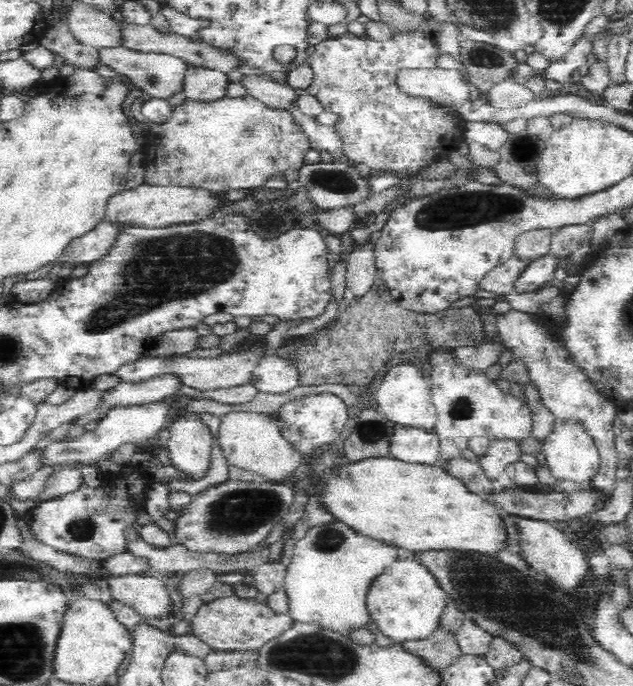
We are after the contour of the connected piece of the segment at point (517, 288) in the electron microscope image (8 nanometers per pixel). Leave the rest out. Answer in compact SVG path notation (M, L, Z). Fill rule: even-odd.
M540 257L536 262L528 266L528 270L522 272L516 285L513 286L513 292L524 294L540 290L542 286L549 284L554 279L554 273L557 270L557 260L552 257Z

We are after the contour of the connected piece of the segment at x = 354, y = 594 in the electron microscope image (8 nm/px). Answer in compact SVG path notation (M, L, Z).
M334 520L320 525L312 526L306 536L297 540L293 548L293 555L283 586L289 596L288 614L304 624L318 625L332 631L345 635L350 633L354 628L366 627L370 622L370 615L366 610L366 592L372 584L372 580L380 576L393 562L400 558L398 546L388 544L384 540L374 540L373 536L362 536L362 532L356 532L356 529L350 525Z

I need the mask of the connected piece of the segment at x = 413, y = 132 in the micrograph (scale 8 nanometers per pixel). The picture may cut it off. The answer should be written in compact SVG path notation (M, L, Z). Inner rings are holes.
M352 33L344 35L342 38L336 40L326 39L320 44L315 46L312 55L307 58L307 63L312 67L314 71L314 80L312 86L308 88L307 93L314 95L316 99L320 101L320 104L324 107L325 112L330 112L331 114L338 115L339 122L335 124L335 127L339 130L339 133L344 137L345 145L343 154L347 156L350 163L355 165L362 162L362 164L367 164L372 168L373 173L381 173L385 170L391 170L391 172L402 173L403 177L412 177L420 172L424 167L431 164L434 160L440 157L447 157L450 152L454 152L460 144L460 125L461 122L454 121L448 113L444 113L446 107L442 107L436 103L430 101L424 101L424 99L414 99L414 97L408 97L398 89L396 86L396 81L394 76L400 68L408 67L409 69L431 69L436 67L436 55L438 45L434 43L432 39L424 37L422 33L398 33L396 36L389 41L375 41L370 38L361 39Z

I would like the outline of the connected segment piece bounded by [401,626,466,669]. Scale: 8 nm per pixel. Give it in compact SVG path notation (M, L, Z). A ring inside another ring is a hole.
M440 626L426 638L407 640L401 645L406 650L425 658L434 668L448 668L466 655L459 647L457 633Z

